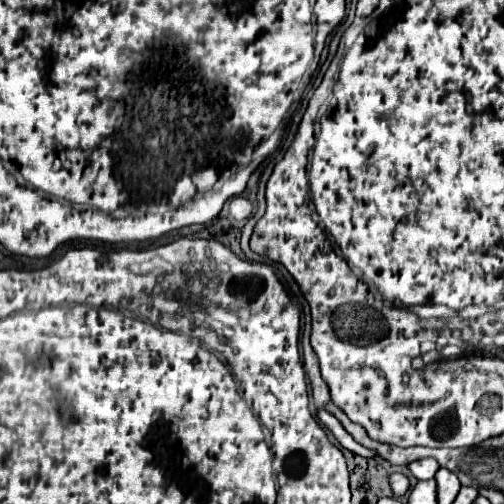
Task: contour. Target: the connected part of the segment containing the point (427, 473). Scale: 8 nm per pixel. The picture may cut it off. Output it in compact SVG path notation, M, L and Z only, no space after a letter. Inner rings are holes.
M423 458L423 460L411 462L409 470L413 472L413 476L417 480L431 480L431 478L435 478L435 474L439 470L439 462L435 458Z

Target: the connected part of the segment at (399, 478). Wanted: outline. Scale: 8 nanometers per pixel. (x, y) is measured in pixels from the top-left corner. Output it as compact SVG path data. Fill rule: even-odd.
M391 474L391 488L395 496L403 496L409 490L409 478L405 474Z

